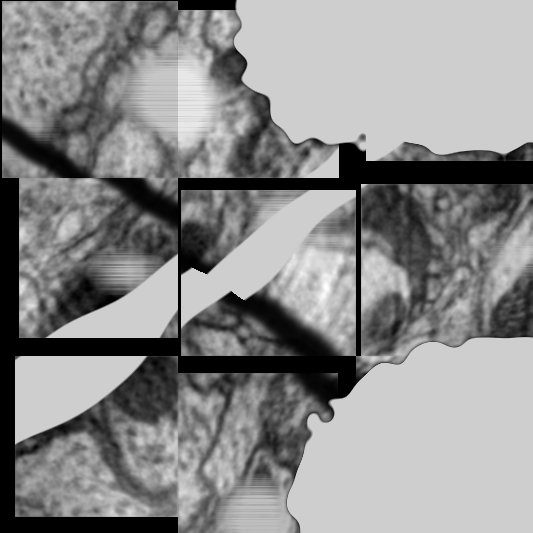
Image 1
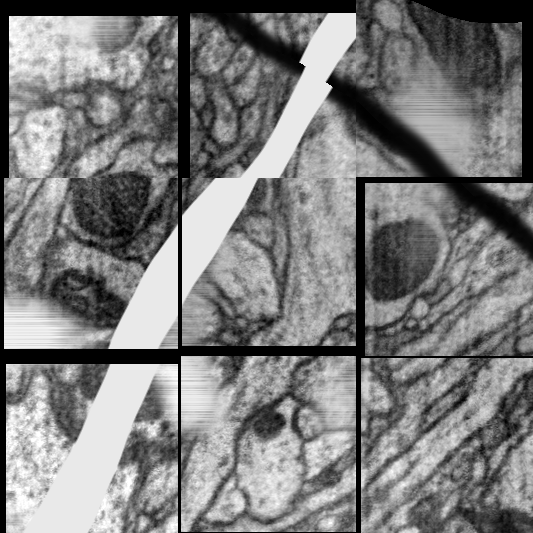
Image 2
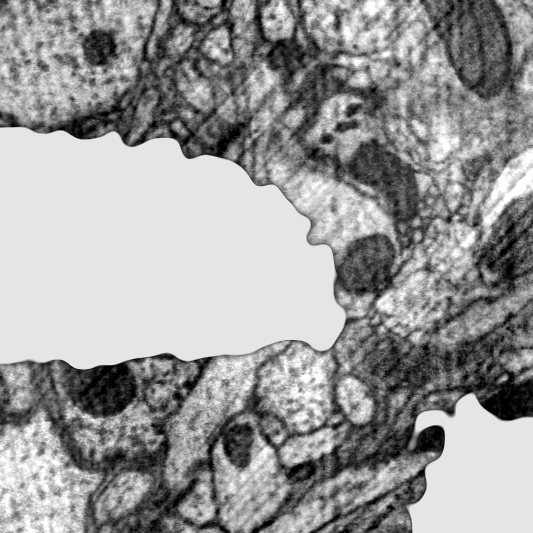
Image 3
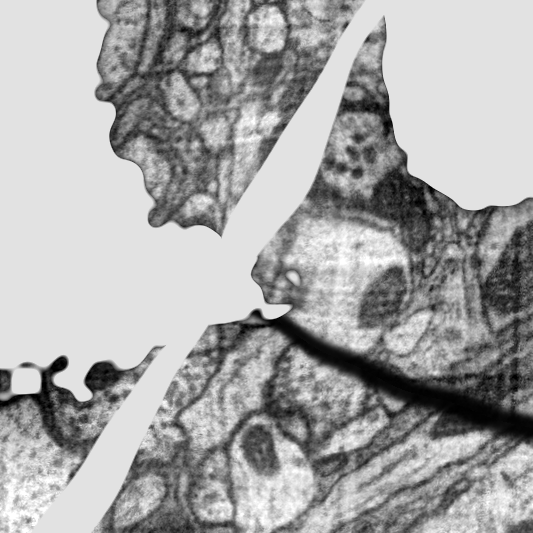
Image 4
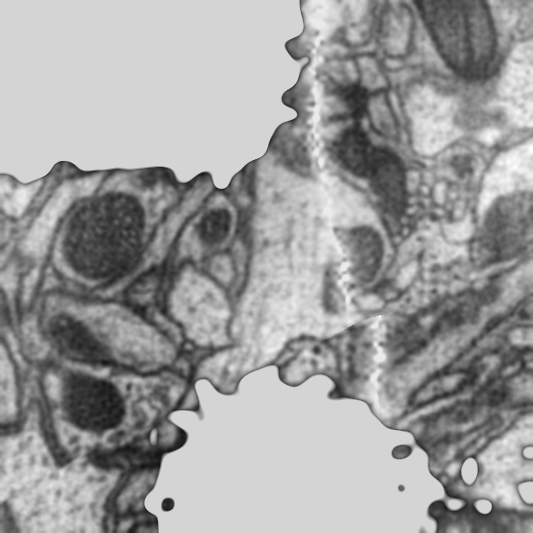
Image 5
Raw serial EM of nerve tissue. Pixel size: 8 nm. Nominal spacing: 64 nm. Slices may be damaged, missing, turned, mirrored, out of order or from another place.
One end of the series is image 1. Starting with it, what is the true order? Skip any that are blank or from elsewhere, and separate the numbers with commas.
1, 4, 3, 5, 2

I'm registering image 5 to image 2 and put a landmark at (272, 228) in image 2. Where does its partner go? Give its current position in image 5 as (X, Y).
(230, 259)

